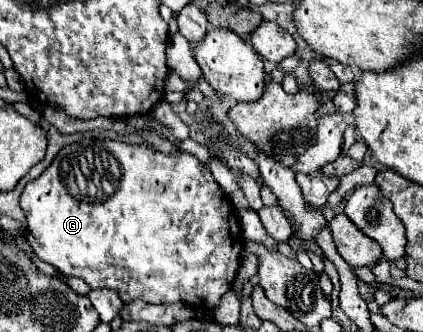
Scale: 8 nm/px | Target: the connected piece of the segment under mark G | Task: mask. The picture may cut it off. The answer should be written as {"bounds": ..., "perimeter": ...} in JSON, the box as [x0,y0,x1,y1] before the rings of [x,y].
{"bounds":[20,139,244,307],"perimeter":[[[84,139],[78,143],[72,143],[70,147],[64,147],[54,157],[50,167],[38,179],[34,179],[26,185],[26,189],[20,197],[20,205],[22,205],[22,211],[26,215],[26,239],[28,239],[30,247],[34,249],[34,253],[42,261],[54,265],[58,271],[62,271],[68,277],[84,279],[92,289],[98,289],[98,287],[116,289],[124,303],[130,303],[134,299],[142,299],[146,303],[148,301],[150,303],[186,301],[188,305],[202,305],[202,303],[214,301],[214,307],[216,307],[220,303],[222,295],[232,289],[232,277],[236,277],[240,253],[244,249],[244,237],[242,237],[242,229],[240,229],[240,223],[236,217],[236,209],[234,209],[230,197],[214,181],[212,173],[206,171],[204,163],[200,163],[194,155],[190,155],[186,151],[182,151],[178,155],[160,153],[160,159],[158,159],[152,145],[148,145],[148,143],[128,145],[128,143],[112,141],[112,139]]]}

